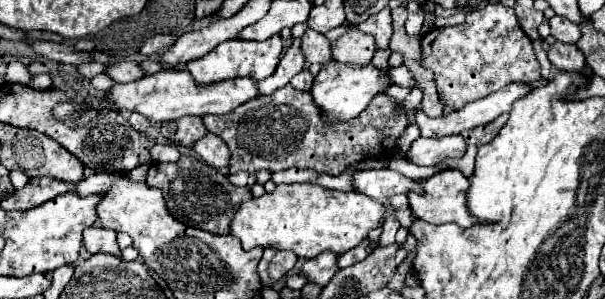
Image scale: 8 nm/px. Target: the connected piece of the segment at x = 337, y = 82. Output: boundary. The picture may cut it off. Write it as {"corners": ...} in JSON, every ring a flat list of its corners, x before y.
{"corners":[[332,62,330,66,322,68,320,74,314,78,310,94,312,94,316,108,320,110,322,122,340,124,340,122,348,122,350,118,356,118,368,106,370,98,384,92,388,88,388,84,390,84,388,76,380,74,372,64,368,64,368,66,342,66,338,62]]}

